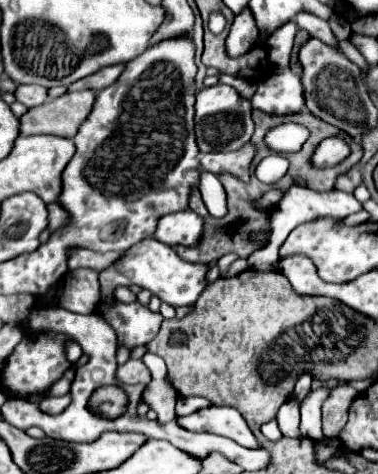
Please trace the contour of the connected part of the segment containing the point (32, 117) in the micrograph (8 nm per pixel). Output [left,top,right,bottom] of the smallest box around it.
[21,91,95,137]

